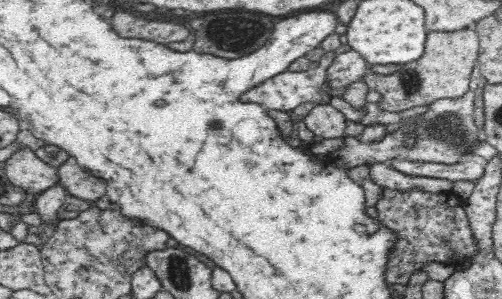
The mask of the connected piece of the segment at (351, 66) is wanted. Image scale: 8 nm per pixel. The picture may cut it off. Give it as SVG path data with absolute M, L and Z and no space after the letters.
M353 49L336 55L326 69L328 84L333 88L345 88L361 81L361 76L369 71L369 64Z

